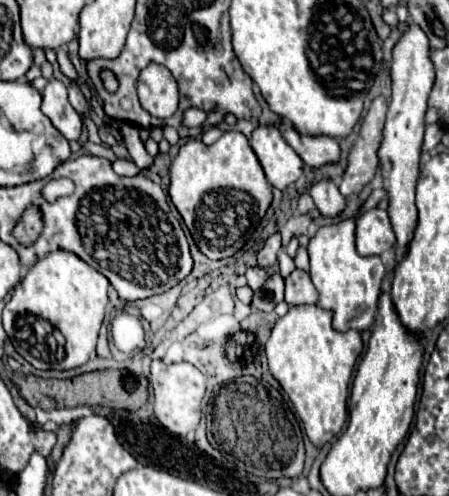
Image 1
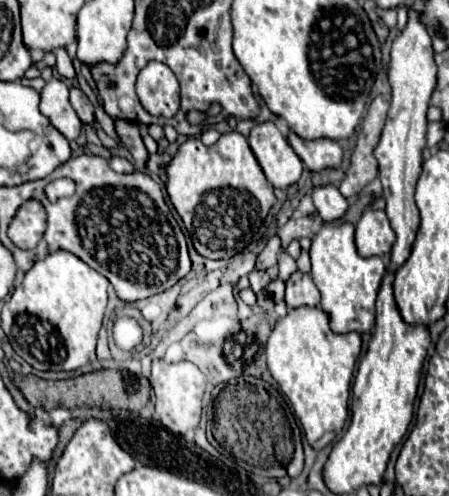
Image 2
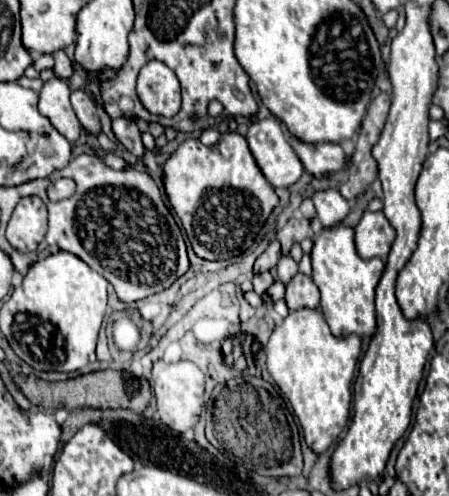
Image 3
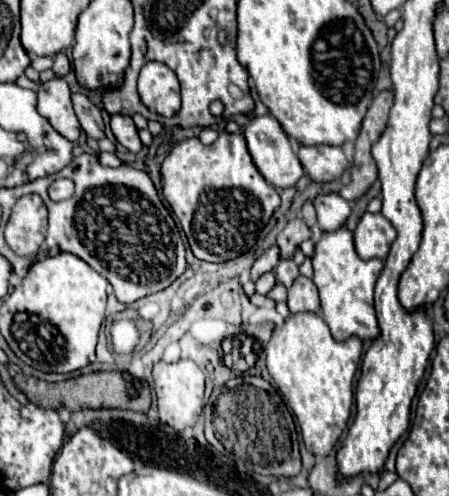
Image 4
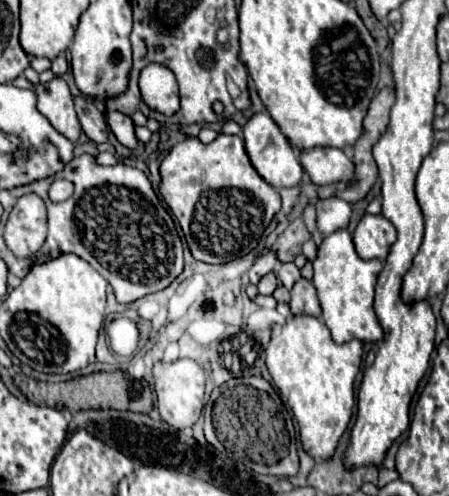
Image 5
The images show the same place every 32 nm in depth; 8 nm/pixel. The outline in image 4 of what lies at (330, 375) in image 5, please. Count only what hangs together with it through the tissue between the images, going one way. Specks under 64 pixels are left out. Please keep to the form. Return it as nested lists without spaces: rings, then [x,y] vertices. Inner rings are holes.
[[[296,312],[272,334],[266,346],[266,366],[278,390],[294,410],[302,428],[306,448],[316,456],[326,456],[350,420],[352,410],[352,382],[362,356],[362,342],[358,336],[348,340],[334,340],[328,324],[320,314]]]

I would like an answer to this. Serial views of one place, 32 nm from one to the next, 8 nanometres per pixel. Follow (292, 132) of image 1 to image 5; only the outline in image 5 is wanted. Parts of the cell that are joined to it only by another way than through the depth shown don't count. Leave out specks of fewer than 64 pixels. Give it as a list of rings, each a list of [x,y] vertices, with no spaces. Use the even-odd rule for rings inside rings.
[[[308,148],[298,154],[302,168],[308,172],[314,184],[332,184],[340,180],[352,180],[352,162],[340,148]]]

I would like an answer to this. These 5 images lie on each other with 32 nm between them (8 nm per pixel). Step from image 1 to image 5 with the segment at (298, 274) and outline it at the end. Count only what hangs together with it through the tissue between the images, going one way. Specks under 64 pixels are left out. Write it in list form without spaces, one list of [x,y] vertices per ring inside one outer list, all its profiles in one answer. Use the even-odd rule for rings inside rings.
[[[300,278],[292,290],[290,290],[290,310],[292,314],[310,314],[310,316],[322,316],[318,292],[312,280]]]

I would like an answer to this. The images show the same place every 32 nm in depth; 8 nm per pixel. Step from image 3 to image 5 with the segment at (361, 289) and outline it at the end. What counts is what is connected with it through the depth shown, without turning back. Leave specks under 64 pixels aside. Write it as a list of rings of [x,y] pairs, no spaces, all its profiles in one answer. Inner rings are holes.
[[[336,230],[322,238],[318,244],[318,254],[314,258],[314,286],[322,304],[322,320],[330,328],[332,338],[348,342],[358,338],[362,342],[376,342],[382,338],[380,322],[374,314],[374,286],[382,270],[380,260],[362,260],[356,250],[348,230]]]

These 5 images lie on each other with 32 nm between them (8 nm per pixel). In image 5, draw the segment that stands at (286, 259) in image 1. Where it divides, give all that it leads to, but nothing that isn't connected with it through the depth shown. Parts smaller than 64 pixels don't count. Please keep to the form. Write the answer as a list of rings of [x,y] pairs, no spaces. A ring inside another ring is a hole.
[[[284,262],[284,264],[280,264],[280,270],[278,270],[276,278],[290,290],[292,284],[300,278],[300,270],[298,270],[298,266],[294,262]]]

